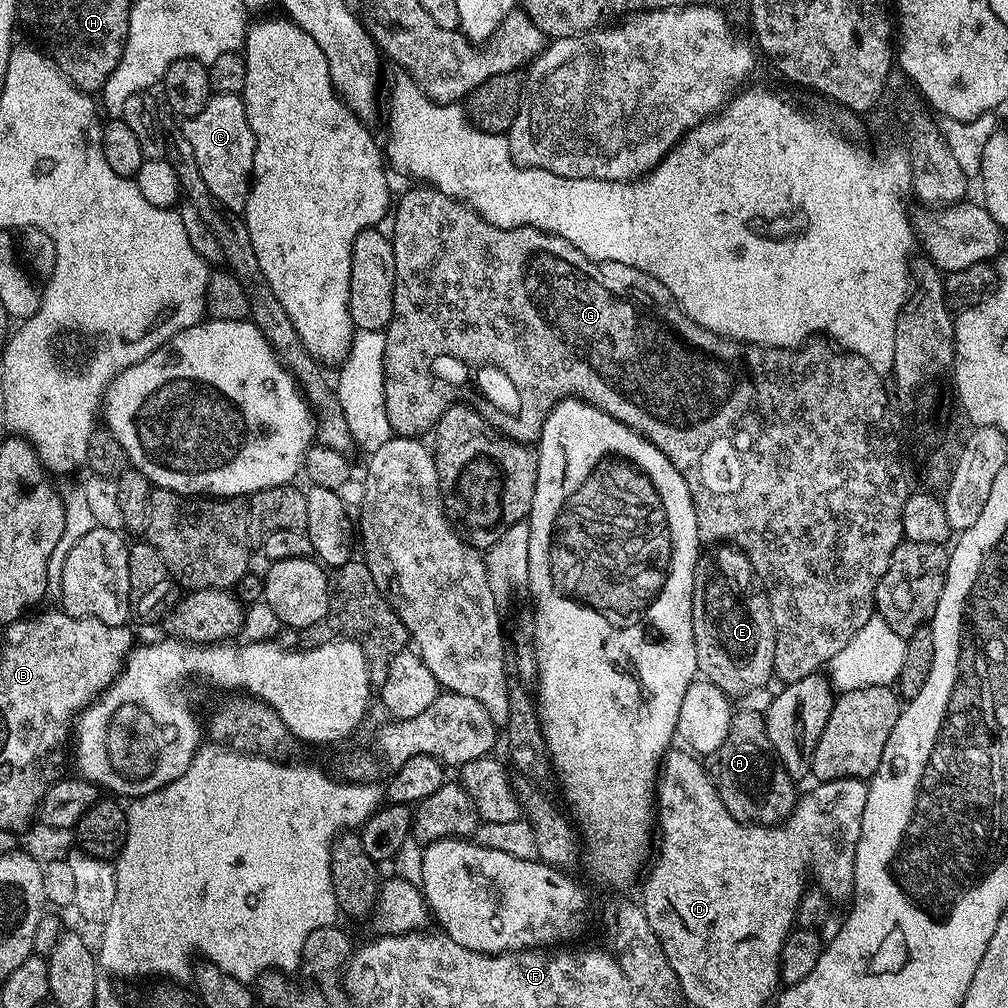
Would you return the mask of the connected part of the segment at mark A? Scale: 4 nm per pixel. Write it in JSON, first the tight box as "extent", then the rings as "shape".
{"extent":[707,710,796,825],"shape":[[[740,710],[733,715],[726,740],[707,757],[712,784],[729,814],[742,824],[779,825],[796,804],[796,788],[791,778],[784,772],[772,772],[768,756],[770,745],[763,715]]]}

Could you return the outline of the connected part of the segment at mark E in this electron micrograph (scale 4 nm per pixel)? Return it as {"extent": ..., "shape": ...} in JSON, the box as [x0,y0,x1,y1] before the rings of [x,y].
{"extent":[692,542,776,698],"shape":[[[720,542],[709,550],[701,551],[694,570],[694,594],[692,595],[692,625],[694,626],[694,654],[699,675],[712,683],[729,698],[743,698],[750,690],[768,688],[774,673],[774,646],[776,631],[764,586],[756,576],[754,566],[746,554],[728,542]]]}

